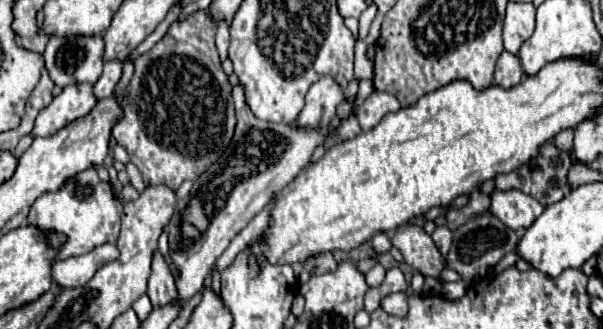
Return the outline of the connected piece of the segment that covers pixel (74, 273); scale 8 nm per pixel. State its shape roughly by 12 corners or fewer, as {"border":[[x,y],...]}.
{"border":[[110,243],[86,255],[56,261],[52,279],[82,287],[104,263],[118,257]]}

